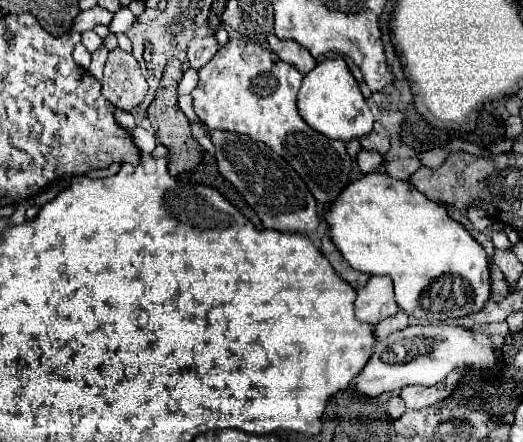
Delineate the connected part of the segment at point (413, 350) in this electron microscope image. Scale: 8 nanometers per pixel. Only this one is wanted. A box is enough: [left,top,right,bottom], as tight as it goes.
[354,323,502,397]

